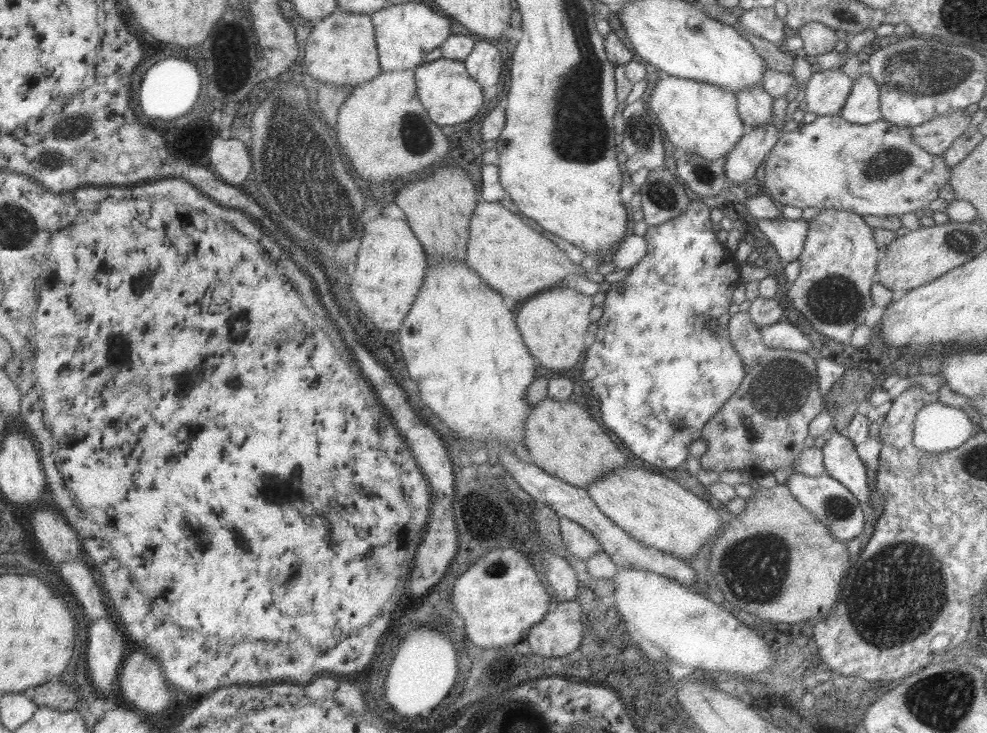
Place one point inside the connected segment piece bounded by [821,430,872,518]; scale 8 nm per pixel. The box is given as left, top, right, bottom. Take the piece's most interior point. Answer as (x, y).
(841, 461)

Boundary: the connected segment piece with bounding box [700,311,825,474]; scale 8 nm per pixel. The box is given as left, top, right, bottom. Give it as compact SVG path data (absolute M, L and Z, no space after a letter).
M746 311L731 316L727 329L729 341L741 356L746 373L736 392L702 427L700 438L706 442L706 452L700 458L701 468L719 473L724 470L746 470L754 474L790 468L798 454L804 450L804 442L809 437L810 421L824 408L825 400L817 384L815 360L808 353L766 346L762 342L760 329L750 320Z

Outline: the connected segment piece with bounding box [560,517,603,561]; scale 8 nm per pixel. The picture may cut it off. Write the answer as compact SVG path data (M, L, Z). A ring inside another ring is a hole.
M561 517L560 530L564 549L568 554L580 560L587 561L591 556L603 550L596 537L573 520Z

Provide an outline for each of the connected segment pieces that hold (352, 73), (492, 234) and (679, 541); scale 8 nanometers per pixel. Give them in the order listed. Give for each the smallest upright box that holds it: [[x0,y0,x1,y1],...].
[[305,8,382,88],[465,199,582,309],[585,466,724,560]]

